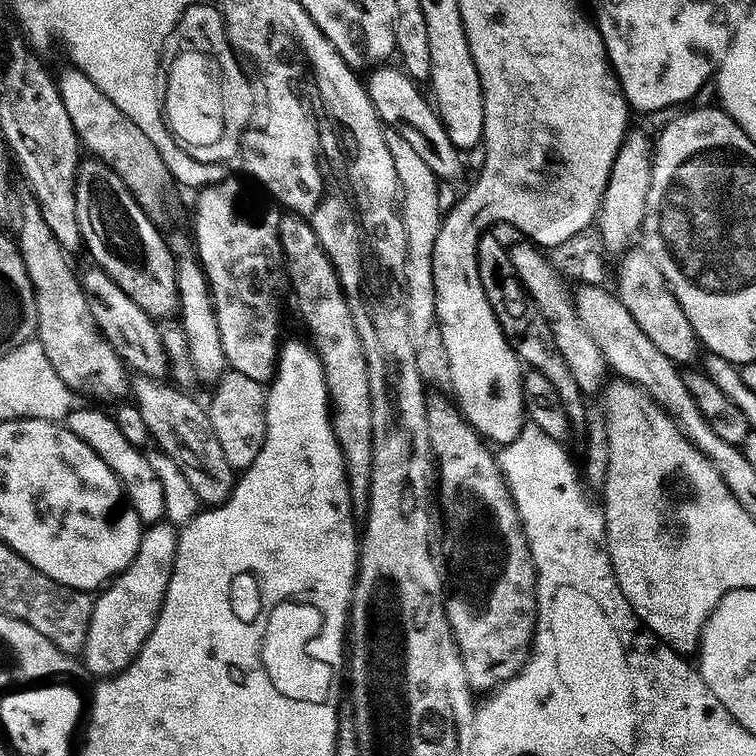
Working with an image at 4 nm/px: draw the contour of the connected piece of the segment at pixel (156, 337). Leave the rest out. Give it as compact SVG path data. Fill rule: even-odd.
M92 266L79 273L80 285L86 298L86 306L90 306L90 314L100 327L100 332L108 339L108 344L116 355L124 361L133 373L141 376L167 377L168 352L164 349L164 340L156 329L157 321L139 308L111 277L99 266Z

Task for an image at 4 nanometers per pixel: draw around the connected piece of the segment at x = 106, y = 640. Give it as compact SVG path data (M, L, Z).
M167 521L149 525L141 533L138 552L130 566L95 597L82 649L84 664L88 669L105 672L125 669L143 646L164 604L177 554L177 538L177 529Z

